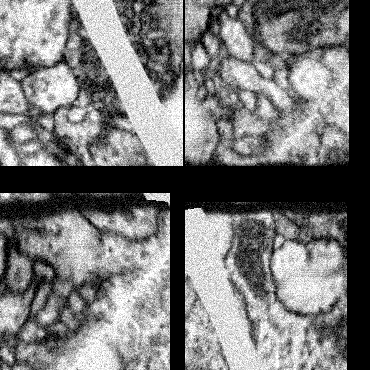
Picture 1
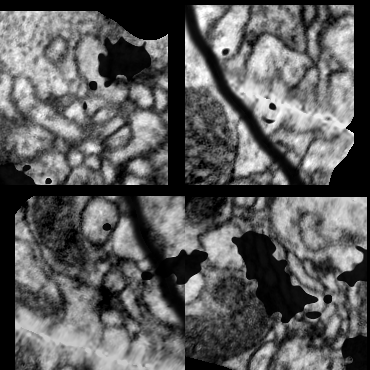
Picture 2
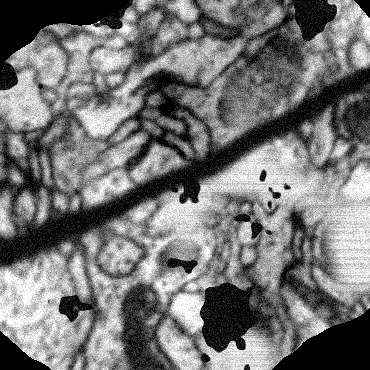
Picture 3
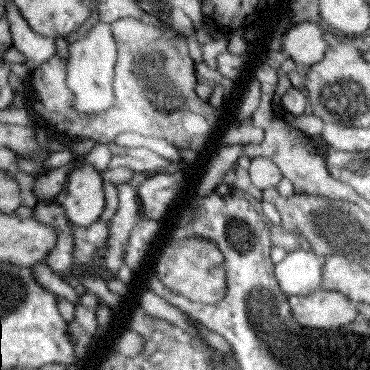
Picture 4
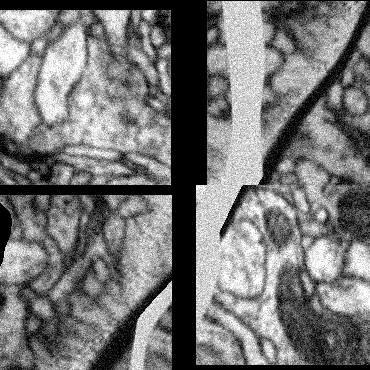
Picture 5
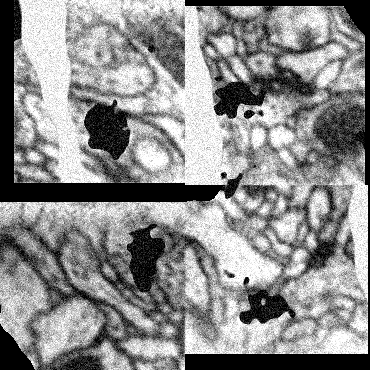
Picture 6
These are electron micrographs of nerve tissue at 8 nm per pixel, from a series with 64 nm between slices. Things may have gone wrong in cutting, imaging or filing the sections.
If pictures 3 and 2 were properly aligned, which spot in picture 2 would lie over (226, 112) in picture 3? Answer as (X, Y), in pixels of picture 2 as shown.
(211, 102)

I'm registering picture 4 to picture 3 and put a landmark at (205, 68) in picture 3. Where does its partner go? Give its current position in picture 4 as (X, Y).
(101, 84)

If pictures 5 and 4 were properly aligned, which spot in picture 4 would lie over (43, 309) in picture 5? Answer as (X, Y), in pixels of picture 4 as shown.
(76, 300)

